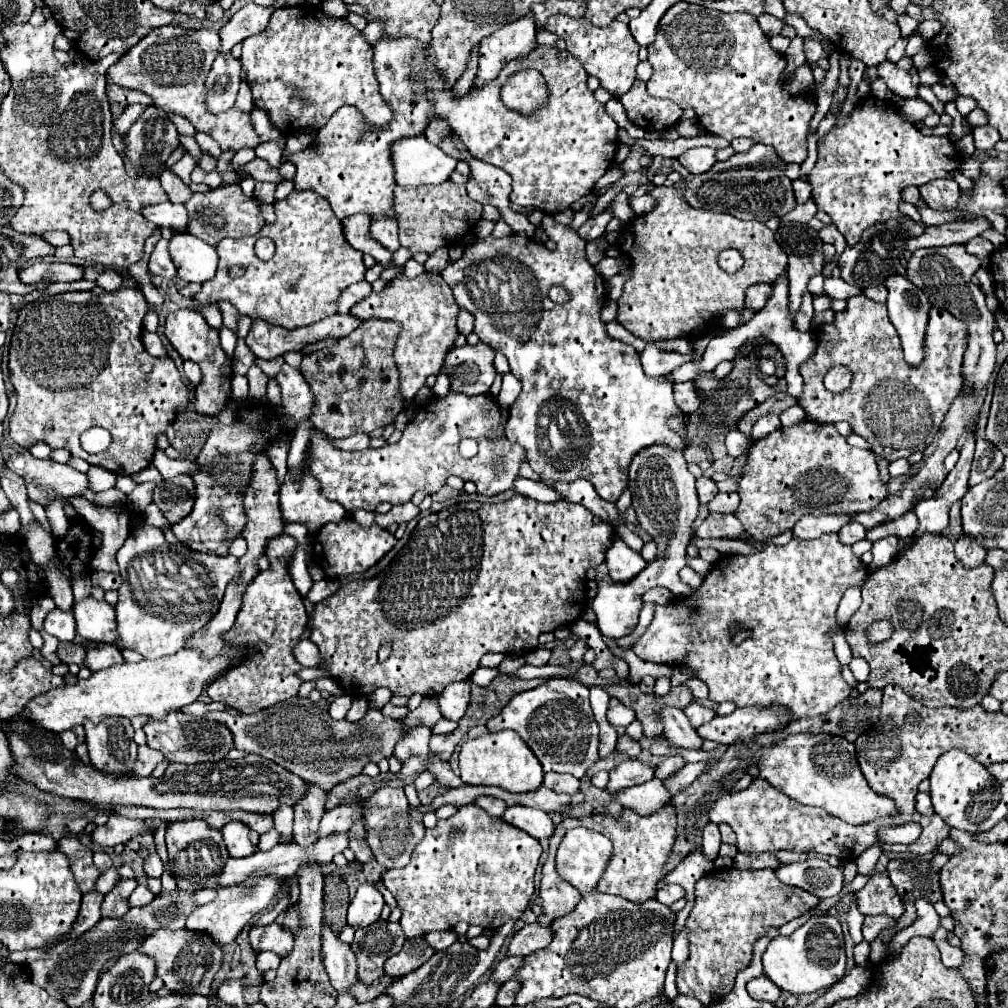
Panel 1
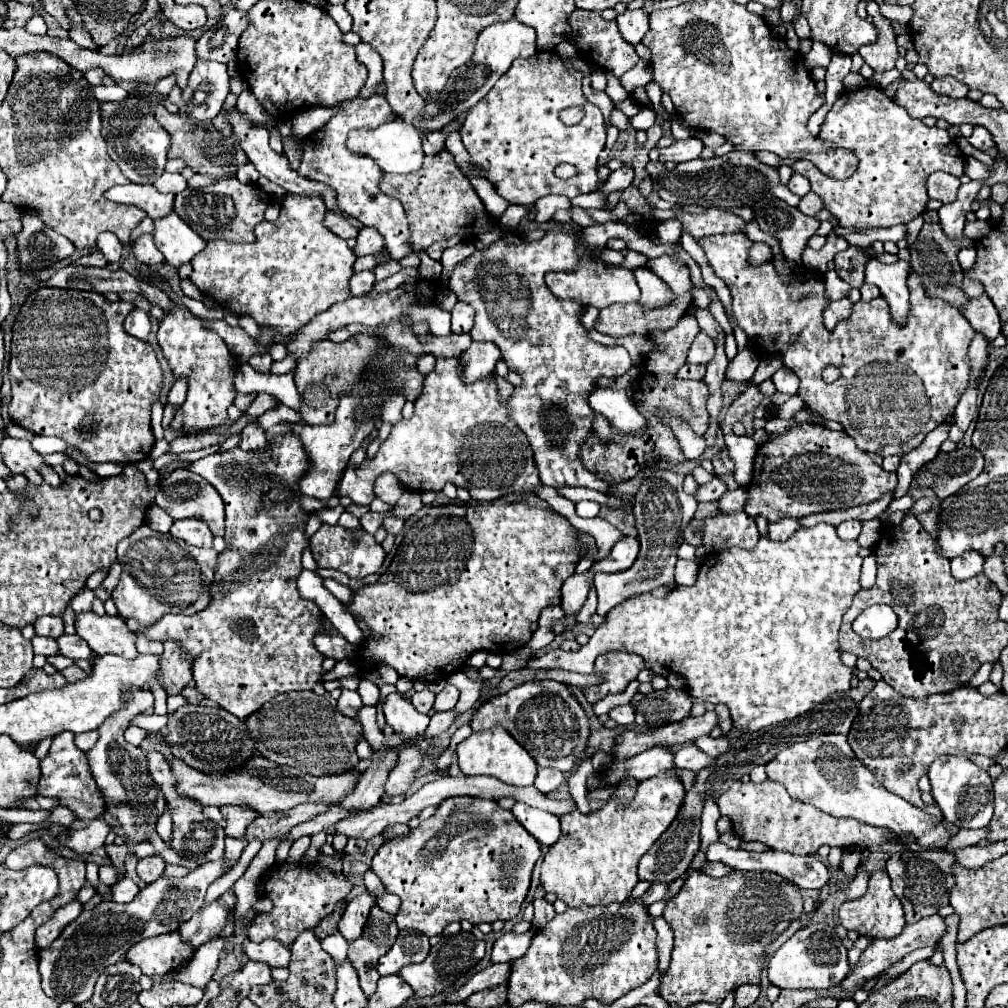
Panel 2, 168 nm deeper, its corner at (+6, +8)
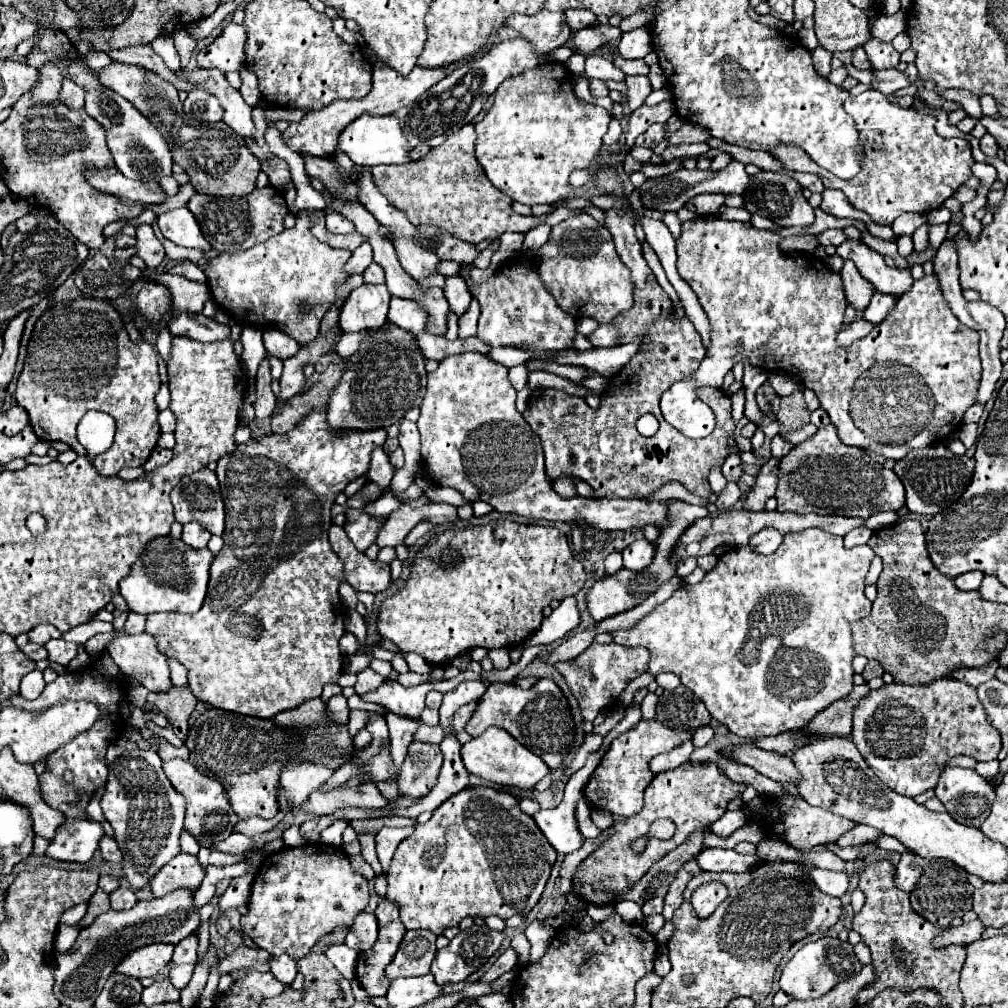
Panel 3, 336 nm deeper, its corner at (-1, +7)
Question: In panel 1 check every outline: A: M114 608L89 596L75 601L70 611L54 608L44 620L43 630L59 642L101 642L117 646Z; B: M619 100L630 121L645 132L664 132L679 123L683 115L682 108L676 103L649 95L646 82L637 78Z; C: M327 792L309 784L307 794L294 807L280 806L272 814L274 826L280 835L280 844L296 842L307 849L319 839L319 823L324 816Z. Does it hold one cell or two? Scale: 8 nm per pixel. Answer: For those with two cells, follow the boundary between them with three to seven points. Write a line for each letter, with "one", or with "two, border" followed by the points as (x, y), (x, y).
A: two, border (71, 609), (75, 635), (78, 639)
B: one
C: two, border (293, 807), (292, 824), (293, 841)

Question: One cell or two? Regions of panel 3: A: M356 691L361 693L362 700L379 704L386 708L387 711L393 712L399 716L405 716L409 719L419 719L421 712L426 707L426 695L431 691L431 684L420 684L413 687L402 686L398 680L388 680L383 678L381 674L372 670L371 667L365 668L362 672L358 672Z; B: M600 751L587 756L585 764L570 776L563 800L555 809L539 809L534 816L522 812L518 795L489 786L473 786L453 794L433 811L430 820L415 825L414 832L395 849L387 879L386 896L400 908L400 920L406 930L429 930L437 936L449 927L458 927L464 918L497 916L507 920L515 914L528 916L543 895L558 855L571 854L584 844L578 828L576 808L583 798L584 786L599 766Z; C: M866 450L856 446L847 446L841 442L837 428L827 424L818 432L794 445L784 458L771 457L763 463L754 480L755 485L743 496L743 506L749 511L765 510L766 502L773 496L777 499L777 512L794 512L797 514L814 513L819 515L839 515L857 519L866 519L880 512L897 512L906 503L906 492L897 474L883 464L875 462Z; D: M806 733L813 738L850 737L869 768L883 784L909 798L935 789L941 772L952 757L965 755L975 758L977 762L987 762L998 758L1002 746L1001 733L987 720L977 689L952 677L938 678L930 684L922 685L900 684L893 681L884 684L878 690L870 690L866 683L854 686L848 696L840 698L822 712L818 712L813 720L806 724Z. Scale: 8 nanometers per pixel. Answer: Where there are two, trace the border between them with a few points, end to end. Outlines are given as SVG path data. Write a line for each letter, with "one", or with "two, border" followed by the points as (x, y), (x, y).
A: two, border (385, 678), (375, 689), (360, 692)
B: two, border (532, 816), (548, 843), (558, 854)
C: two, border (780, 459), (777, 464), (777, 485), (774, 495)
D: two, border (870, 690), (853, 707), (850, 736)

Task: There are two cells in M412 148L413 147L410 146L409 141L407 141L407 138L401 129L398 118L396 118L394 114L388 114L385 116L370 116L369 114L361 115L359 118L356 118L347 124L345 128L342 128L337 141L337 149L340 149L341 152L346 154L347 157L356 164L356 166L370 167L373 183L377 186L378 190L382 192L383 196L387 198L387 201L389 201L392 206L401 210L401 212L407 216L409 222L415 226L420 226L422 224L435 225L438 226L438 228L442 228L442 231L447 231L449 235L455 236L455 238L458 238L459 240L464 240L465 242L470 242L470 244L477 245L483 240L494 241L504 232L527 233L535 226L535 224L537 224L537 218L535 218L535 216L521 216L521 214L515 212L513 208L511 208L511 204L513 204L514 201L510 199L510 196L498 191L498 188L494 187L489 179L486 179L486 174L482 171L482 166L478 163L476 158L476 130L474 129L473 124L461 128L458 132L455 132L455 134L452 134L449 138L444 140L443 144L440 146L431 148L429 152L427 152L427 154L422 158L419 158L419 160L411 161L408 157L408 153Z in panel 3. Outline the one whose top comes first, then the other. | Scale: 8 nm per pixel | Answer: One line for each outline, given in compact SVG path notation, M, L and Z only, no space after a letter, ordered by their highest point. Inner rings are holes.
M394 114L385 116L361 115L342 128L337 141L337 149L346 154L356 166L362 167L408 163L410 161L408 153L412 148Z
M469 124L464 128L461 128L458 132L455 132L455 134L452 134L449 136L449 138L444 140L443 144L431 148L429 152L427 152L427 154L425 154L422 158L419 158L419 160L410 160L408 163L403 164L380 164L378 166L370 167L370 171L372 174L373 183L375 186L377 186L378 190L382 192L383 196L387 198L387 201L389 201L392 206L395 206L395 208L398 208L405 214L405 216L407 216L411 224L415 226L420 226L422 224L438 226L438 228L442 228L442 231L447 231L449 235L455 236L455 238L458 238L459 240L470 242L470 244L477 245L483 240L494 241L498 239L499 236L501 236L501 234L504 232L527 233L535 226L535 224L537 224L537 218L535 218L535 216L521 216L521 214L515 212L513 208L511 208L511 204L513 204L514 201L510 199L510 196L507 196L505 193L498 191L498 188L494 187L489 179L486 179L486 174L484 171L482 171L482 166L478 163L476 158L476 130L474 129L473 124Z

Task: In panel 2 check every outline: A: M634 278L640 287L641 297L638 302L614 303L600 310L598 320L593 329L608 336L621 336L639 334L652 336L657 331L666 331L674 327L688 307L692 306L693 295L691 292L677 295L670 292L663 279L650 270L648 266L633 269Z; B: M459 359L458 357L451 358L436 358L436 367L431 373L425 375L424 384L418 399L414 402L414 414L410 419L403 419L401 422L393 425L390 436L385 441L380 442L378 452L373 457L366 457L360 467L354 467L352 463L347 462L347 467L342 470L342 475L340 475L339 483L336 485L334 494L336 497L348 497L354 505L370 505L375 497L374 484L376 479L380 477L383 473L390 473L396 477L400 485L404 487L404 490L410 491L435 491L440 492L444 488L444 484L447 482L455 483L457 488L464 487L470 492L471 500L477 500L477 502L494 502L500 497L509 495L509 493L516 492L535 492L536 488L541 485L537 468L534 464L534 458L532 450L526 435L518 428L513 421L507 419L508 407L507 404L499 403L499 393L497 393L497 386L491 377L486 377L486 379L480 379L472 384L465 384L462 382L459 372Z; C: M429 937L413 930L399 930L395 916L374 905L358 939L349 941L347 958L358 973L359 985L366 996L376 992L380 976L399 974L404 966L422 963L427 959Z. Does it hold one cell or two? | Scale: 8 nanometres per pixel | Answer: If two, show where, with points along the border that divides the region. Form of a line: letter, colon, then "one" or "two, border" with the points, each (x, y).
A: two, border (670, 292), (671, 299), (661, 306), (645, 307), (640, 299)
B: one
C: two, border (399, 930), (389, 949), (377, 961), (376, 969), (380, 975)

